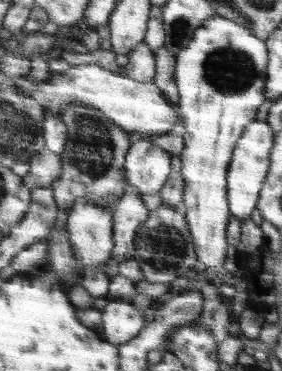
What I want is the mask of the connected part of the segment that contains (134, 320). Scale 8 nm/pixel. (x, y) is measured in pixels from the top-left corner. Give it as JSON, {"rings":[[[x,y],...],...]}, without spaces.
{"rings":[[[114,300],[114,304],[110,302],[104,308],[99,330],[103,331],[106,340],[119,346],[135,338],[146,324],[144,319],[130,302]]]}

